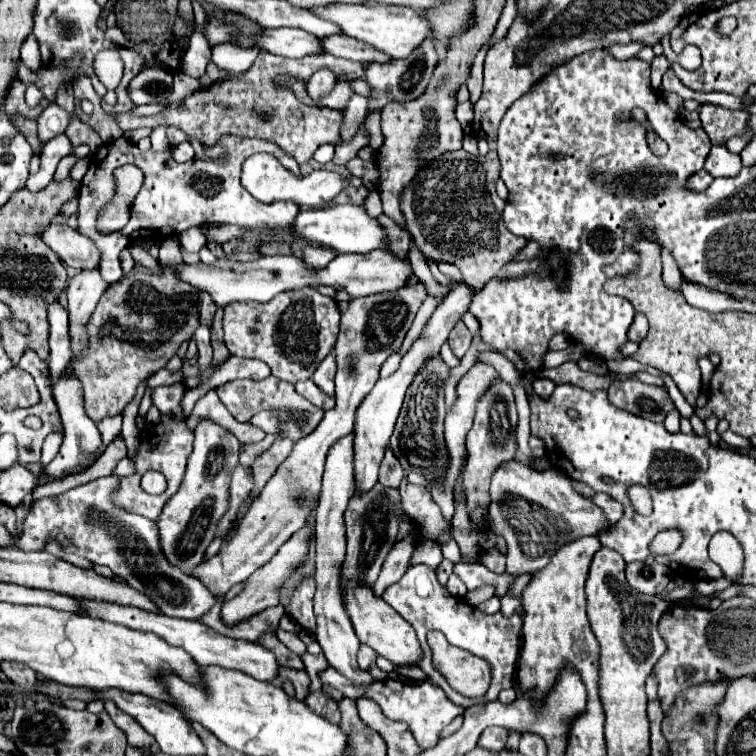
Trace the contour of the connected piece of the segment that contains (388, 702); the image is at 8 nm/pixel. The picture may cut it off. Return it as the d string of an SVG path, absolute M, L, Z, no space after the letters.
M328 668L324 672L318 674L322 684L330 684L334 686L336 690L340 690L346 698L360 698L360 696L368 696L372 700L376 700L382 708L382 712L392 718L392 720L398 720L398 722L406 722L410 726L410 732L412 736L416 738L418 746L422 750L430 750L434 748L438 742L440 742L440 730L444 730L446 724L450 724L456 716L464 714L464 708L462 706L456 706L454 702L448 700L448 696L434 684L430 684L428 680L426 682L418 682L418 684L408 684L404 680L382 680L382 682L374 682L370 686L364 686L364 688L356 688L350 680L346 680L342 674L338 674L334 668Z

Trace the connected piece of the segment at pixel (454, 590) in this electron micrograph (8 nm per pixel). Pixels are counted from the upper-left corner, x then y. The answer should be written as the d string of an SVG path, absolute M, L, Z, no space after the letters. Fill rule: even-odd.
M452 574L449 579L448 579L448 591L453 595L453 596L464 596L468 590L466 590L466 586L464 586L464 582L456 576L456 574Z

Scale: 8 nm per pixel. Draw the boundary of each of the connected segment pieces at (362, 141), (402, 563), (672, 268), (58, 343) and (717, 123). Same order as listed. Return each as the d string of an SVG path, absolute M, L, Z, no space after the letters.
M360 128L358 136L352 140L352 142L342 142L342 144L336 144L336 154L334 154L334 164L338 166L344 166L350 158L356 156L356 152L366 146L366 134L364 134L364 128Z
M412 536L412 538L404 538L402 542L396 542L394 548L390 550L386 562L384 562L384 568L378 576L378 580L374 582L374 592L382 594L390 584L398 582L404 572L408 570L408 564L410 564L410 558L412 558L412 552L416 548L418 540Z
M663 248L661 250L661 258L663 263L662 280L664 280L666 288L680 290L680 286L682 286L682 274L670 251Z
M54 302L48 308L48 320L50 320L48 370L50 370L52 384L56 384L72 356L72 342L70 342L70 332L68 332L68 310L62 308L58 302Z
M704 104L700 108L700 120L712 144L726 144L728 138L748 132L750 114L744 110L728 110L722 106Z

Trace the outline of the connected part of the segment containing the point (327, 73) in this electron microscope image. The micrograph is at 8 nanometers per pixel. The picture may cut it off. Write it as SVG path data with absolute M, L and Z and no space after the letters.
M322 68L308 80L308 94L310 98L320 100L330 94L334 84L336 84L336 74L330 68Z

